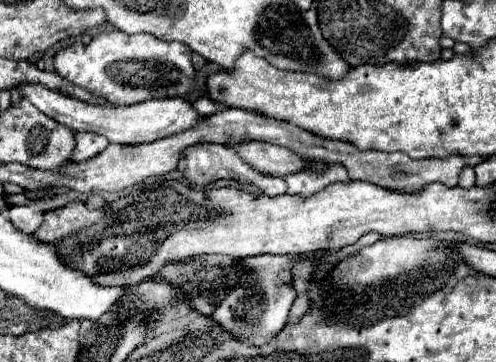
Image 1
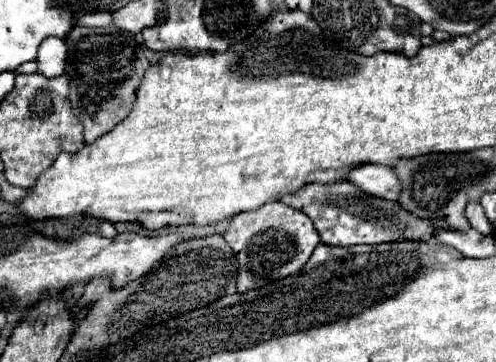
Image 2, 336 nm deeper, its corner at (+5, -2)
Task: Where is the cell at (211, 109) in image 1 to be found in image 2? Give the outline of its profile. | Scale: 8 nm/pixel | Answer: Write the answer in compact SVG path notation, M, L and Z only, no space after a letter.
M75 27L69 33L69 57L67 75L71 81L71 105L75 115L85 127L85 143L91 145L95 139L109 133L117 123L121 123L135 103L135 93L139 83L149 69L149 61L143 55L143 47L133 39L133 33L121 31L117 27L89 29Z

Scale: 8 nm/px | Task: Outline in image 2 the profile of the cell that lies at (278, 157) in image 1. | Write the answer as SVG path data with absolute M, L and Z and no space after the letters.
M359 165L347 173L349 183L363 189L367 195L379 199L397 199L397 175L393 175L391 167L383 165Z

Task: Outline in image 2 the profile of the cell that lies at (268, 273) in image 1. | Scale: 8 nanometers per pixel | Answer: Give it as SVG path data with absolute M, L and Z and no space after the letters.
M277 201L265 203L255 211L237 213L223 237L237 259L237 293L259 289L271 281L295 275L319 245L317 231L307 215Z

